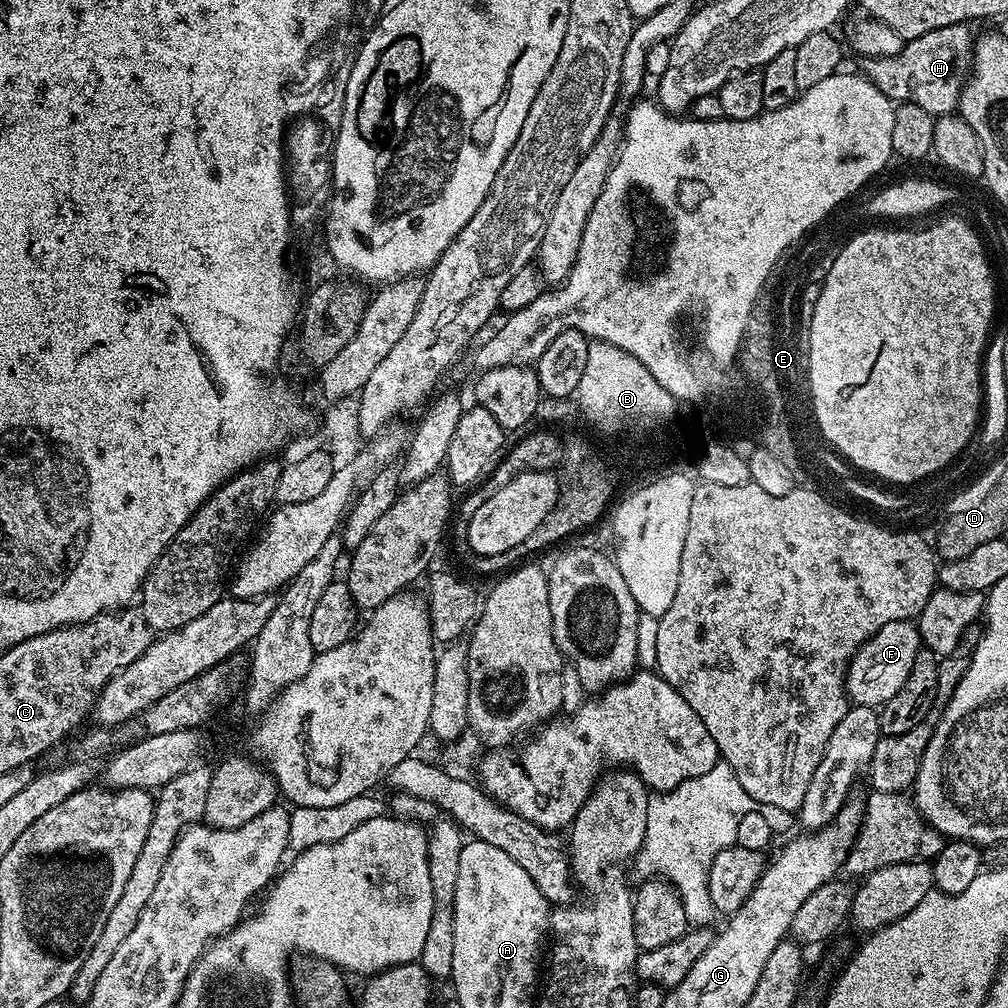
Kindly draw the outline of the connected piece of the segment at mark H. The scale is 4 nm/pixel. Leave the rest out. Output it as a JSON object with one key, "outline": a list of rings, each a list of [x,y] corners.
{"outline":[[[955,24],[942,26],[942,30],[930,30],[930,34],[922,34],[922,38],[907,41],[898,54],[877,60],[865,59],[863,75],[893,102],[917,104],[933,118],[955,113],[960,90],[972,67],[974,32],[970,29],[968,24]]]}

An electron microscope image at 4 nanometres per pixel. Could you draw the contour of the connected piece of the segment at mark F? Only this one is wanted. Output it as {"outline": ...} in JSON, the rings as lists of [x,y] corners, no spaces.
{"outline":[[[912,620],[886,622],[886,626],[873,634],[848,663],[844,688],[848,692],[849,701],[874,709],[890,702],[890,698],[902,690],[906,678],[910,678],[910,670],[914,670],[914,658],[920,653],[921,647],[920,629]]]}

